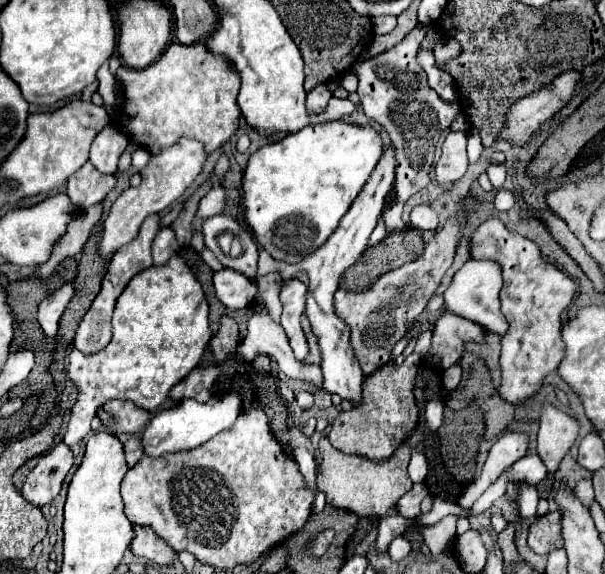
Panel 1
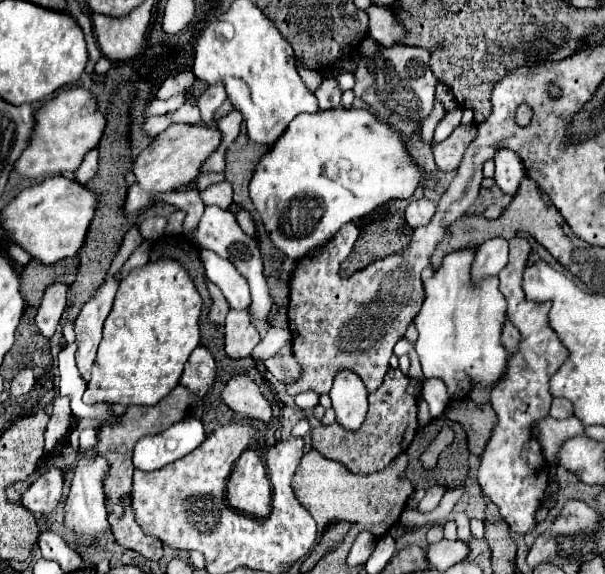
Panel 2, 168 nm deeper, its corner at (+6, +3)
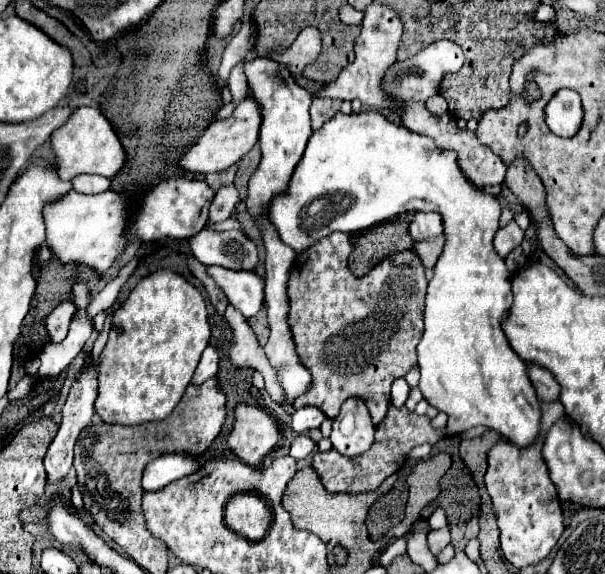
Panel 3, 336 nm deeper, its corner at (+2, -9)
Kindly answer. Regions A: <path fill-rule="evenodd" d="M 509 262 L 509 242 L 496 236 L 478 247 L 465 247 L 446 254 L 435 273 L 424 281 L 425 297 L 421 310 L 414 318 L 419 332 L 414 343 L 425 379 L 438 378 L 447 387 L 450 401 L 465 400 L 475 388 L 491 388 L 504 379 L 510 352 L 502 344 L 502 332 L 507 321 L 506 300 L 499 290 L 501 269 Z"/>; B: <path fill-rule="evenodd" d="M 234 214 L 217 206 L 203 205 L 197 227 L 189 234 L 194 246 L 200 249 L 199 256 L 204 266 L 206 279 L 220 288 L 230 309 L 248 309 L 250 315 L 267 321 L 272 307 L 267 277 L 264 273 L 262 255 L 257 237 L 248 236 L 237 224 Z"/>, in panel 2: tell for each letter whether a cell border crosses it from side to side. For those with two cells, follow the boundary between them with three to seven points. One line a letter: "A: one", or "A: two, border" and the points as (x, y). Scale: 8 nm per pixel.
A: two, border (477, 247), (470, 270), (471, 276), (477, 280), (480, 277), (497, 275)
B: two, border (200, 249), (211, 249), (218, 255), (228, 259), (247, 281), (250, 295), (248, 308)

